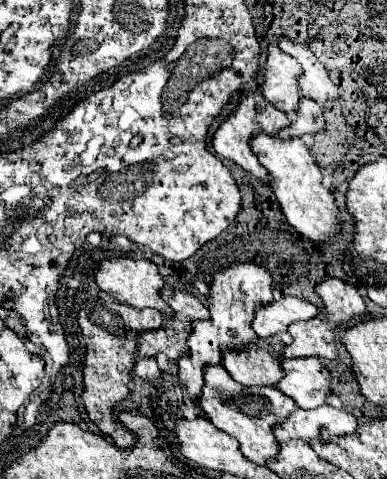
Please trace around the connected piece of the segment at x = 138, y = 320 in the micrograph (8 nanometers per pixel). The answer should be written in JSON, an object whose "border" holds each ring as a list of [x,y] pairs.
{"border":[[[100,298],[100,300],[88,300],[82,306],[78,314],[78,322],[82,328],[87,349],[84,361],[84,394],[82,394],[86,412],[90,420],[100,428],[100,432],[112,436],[118,448],[128,450],[130,446],[134,446],[134,436],[122,424],[116,424],[116,418],[112,418],[112,410],[120,400],[128,398],[130,394],[128,384],[132,380],[130,372],[134,370],[134,364],[136,364],[136,376],[142,380],[158,380],[158,376],[162,374],[154,358],[136,360],[138,356],[136,342],[140,332],[162,328],[164,316],[158,310],[150,310],[150,308],[138,310],[110,298]]]}

